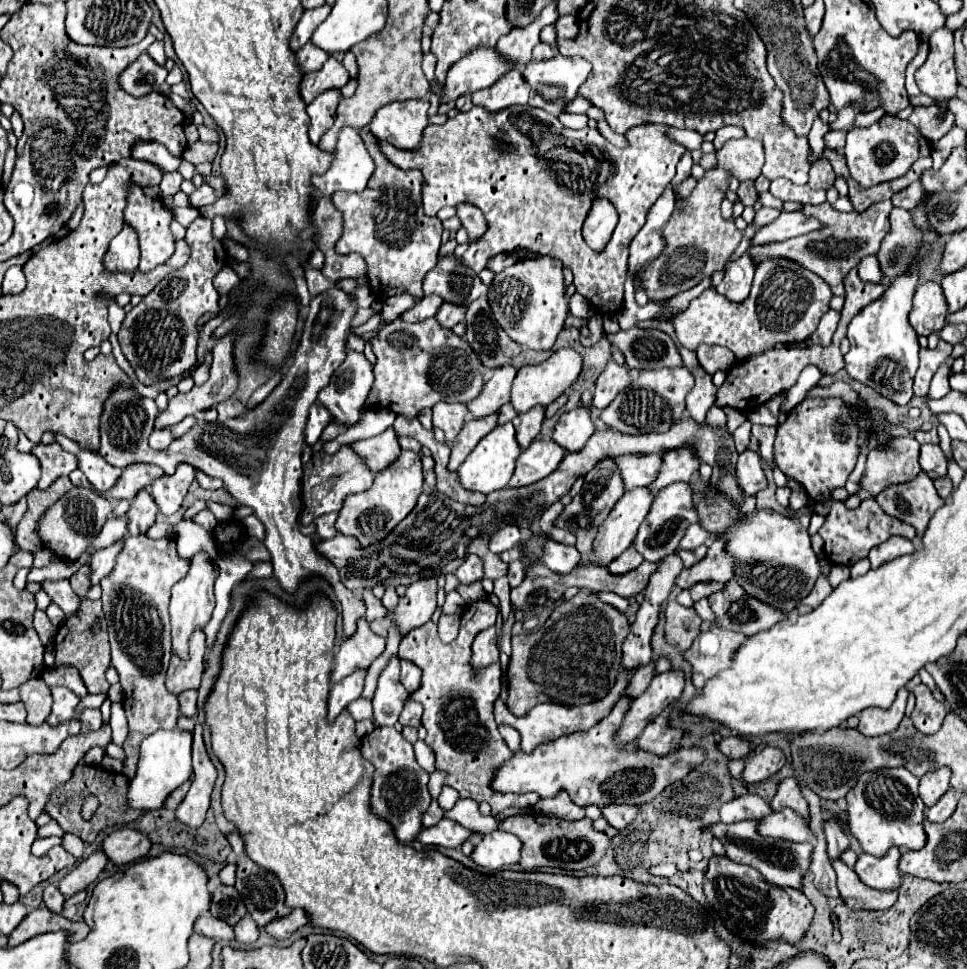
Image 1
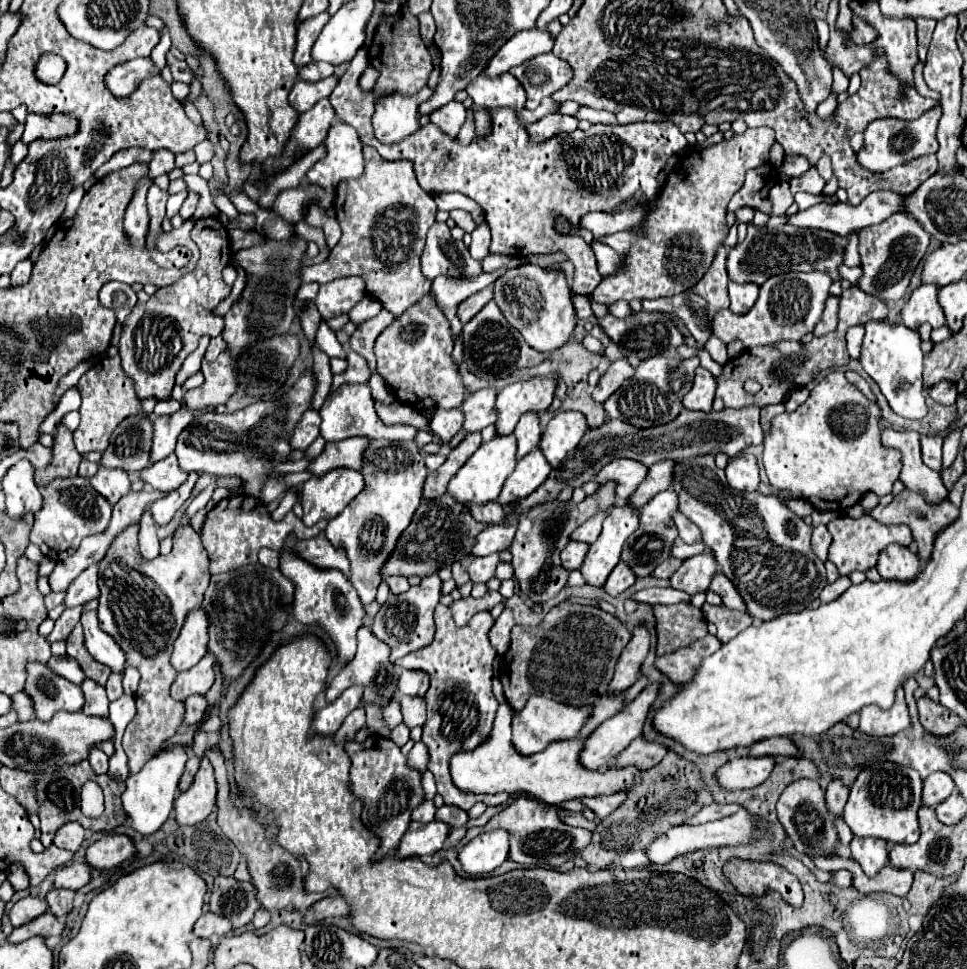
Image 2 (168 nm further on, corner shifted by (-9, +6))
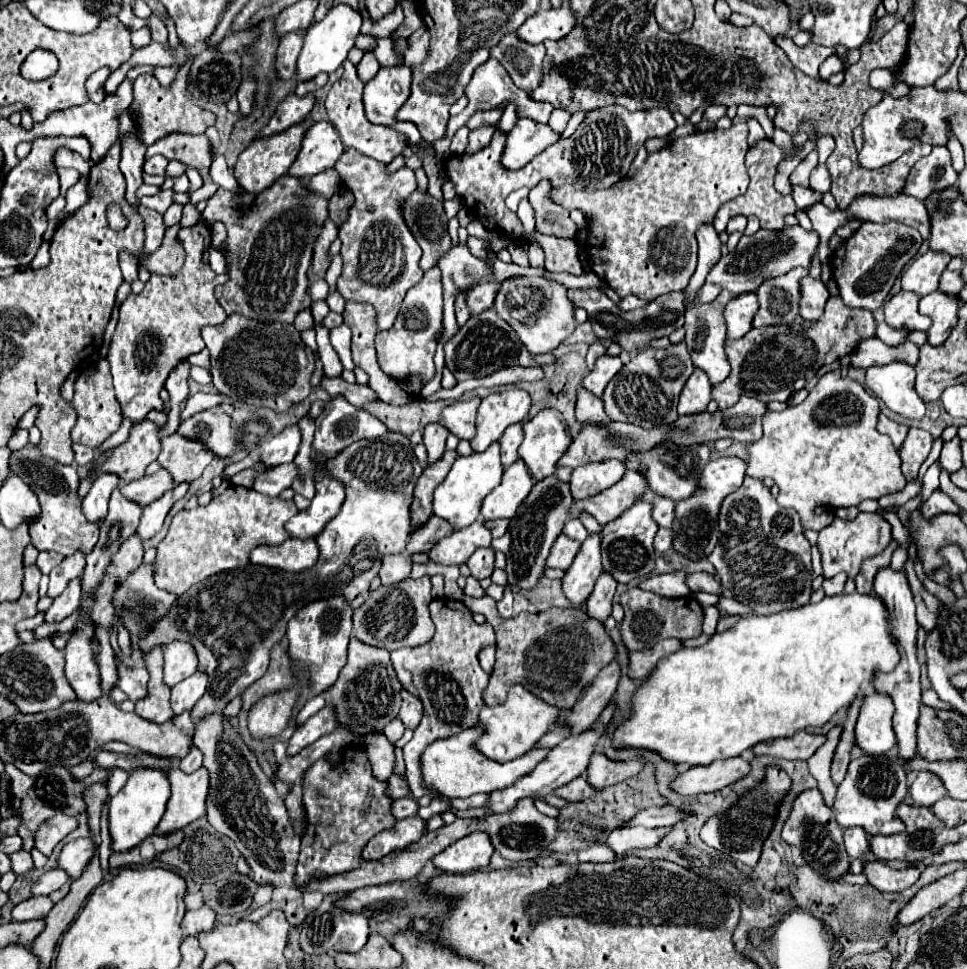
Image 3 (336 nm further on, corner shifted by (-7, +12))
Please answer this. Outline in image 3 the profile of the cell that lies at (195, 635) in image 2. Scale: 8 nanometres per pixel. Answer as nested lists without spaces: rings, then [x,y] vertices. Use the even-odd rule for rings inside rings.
[[[172,642],[164,648],[164,684],[168,688],[192,676],[192,672],[196,672],[196,666],[198,666],[198,658],[190,644]]]

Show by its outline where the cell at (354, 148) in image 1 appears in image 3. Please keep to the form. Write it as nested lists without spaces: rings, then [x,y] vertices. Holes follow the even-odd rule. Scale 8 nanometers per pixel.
[[[316,122],[304,132],[302,148],[288,174],[298,178],[310,178],[332,168],[340,156],[342,142],[336,128],[330,122]]]

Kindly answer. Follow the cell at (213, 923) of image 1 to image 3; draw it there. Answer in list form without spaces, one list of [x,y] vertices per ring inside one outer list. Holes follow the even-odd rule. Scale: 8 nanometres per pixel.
[[[202,906],[198,910],[192,910],[192,912],[186,912],[184,914],[184,920],[182,920],[182,932],[186,936],[196,936],[198,932],[202,930],[212,930],[214,926],[214,920],[216,920],[216,914],[208,908],[208,906]]]

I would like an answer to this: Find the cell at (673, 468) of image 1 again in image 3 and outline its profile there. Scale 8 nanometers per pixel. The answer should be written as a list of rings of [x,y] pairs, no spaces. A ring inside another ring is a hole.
[[[628,470],[612,488],[588,498],[576,500],[570,508],[570,518],[578,518],[580,512],[586,512],[598,520],[600,526],[618,518],[626,508],[630,508],[646,490],[646,480],[640,472]]]

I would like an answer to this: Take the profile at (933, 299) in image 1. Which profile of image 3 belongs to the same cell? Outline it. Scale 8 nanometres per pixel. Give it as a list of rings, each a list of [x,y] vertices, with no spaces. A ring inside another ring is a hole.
[[[898,292],[884,304],[884,318],[886,324],[900,330],[910,330],[910,332],[926,332],[932,324],[928,316],[922,316],[918,312],[918,296],[914,292]]]

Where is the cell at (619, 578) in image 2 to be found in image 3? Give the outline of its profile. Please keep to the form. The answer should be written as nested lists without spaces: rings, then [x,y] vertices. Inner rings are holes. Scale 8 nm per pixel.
[[[602,574],[596,580],[596,586],[586,602],[586,614],[598,622],[606,622],[606,618],[612,612],[612,604],[614,604],[614,592],[616,592],[618,582],[610,576],[610,574]]]

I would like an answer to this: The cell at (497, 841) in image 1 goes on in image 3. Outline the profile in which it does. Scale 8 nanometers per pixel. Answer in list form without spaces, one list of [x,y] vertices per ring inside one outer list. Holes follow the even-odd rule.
[[[474,832],[434,856],[432,864],[444,874],[466,874],[474,870],[484,870],[492,854],[494,848],[488,834],[484,836],[484,832]]]

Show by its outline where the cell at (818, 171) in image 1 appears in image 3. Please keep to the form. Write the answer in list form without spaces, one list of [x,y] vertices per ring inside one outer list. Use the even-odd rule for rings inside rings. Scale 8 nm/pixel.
[[[822,134],[822,136],[818,138],[816,146],[818,146],[818,154],[820,154],[820,164],[824,164],[824,162],[826,162],[826,158],[830,156],[830,152],[834,150],[834,140],[832,140],[832,136]]]

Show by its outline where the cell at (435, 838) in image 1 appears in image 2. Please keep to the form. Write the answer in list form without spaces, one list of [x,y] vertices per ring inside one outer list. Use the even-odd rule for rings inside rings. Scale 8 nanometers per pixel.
[[[434,820],[430,824],[412,822],[408,832],[404,834],[398,850],[396,850],[396,858],[428,856],[428,854],[442,850],[446,840],[448,840],[450,830],[452,828],[446,822],[440,822],[440,820]]]

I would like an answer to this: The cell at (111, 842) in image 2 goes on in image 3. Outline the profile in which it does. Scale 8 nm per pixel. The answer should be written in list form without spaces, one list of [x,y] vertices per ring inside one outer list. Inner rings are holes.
[[[90,838],[72,840],[62,848],[58,856],[58,868],[68,872],[68,876],[76,880],[84,872],[86,864],[92,860],[92,854],[94,854],[94,844]]]

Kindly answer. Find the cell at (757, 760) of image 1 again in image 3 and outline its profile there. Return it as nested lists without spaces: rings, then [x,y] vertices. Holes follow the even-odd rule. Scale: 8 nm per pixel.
[[[744,758],[716,760],[706,768],[690,768],[676,776],[670,788],[682,796],[696,796],[706,792],[722,790],[724,786],[740,780],[750,772],[750,764]]]

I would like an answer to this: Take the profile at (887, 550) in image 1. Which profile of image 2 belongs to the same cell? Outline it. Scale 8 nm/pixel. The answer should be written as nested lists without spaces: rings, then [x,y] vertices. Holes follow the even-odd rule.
[[[888,546],[882,550],[878,564],[876,564],[880,576],[884,580],[912,580],[920,570],[920,558],[918,552],[912,552],[908,546]]]

